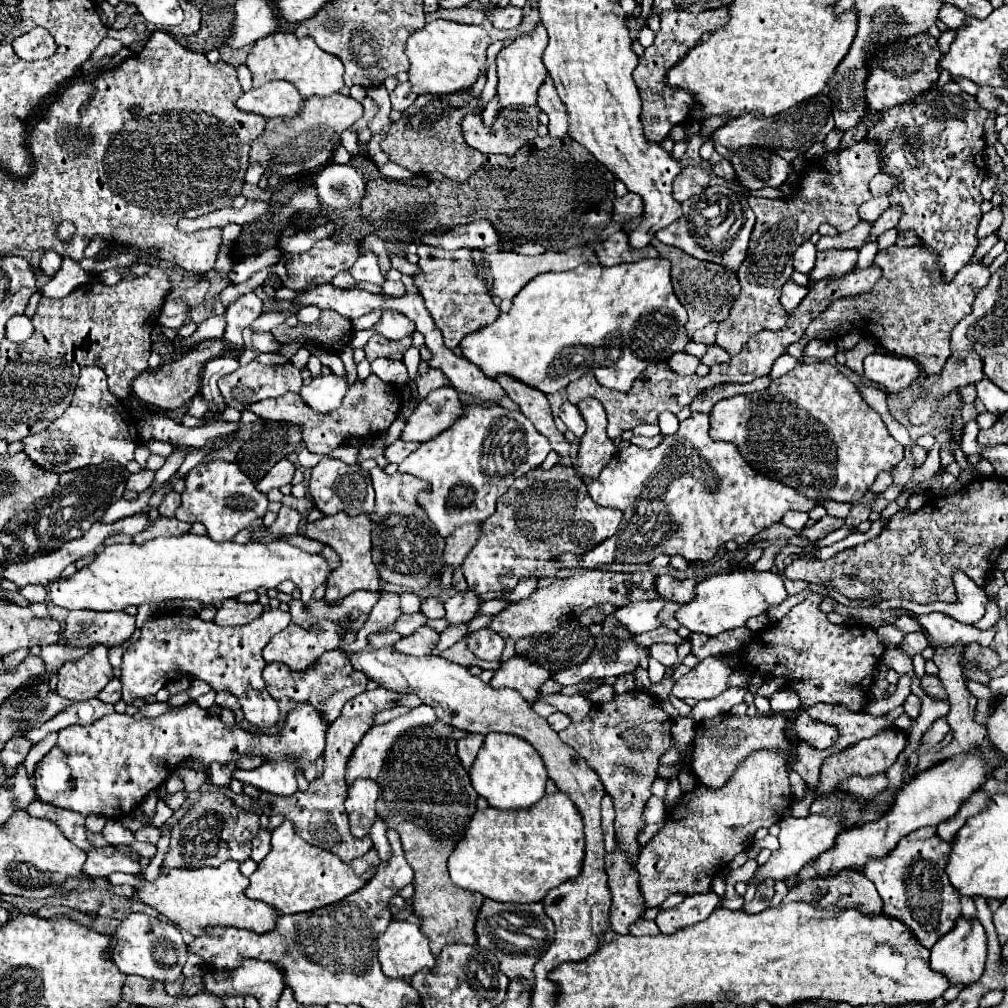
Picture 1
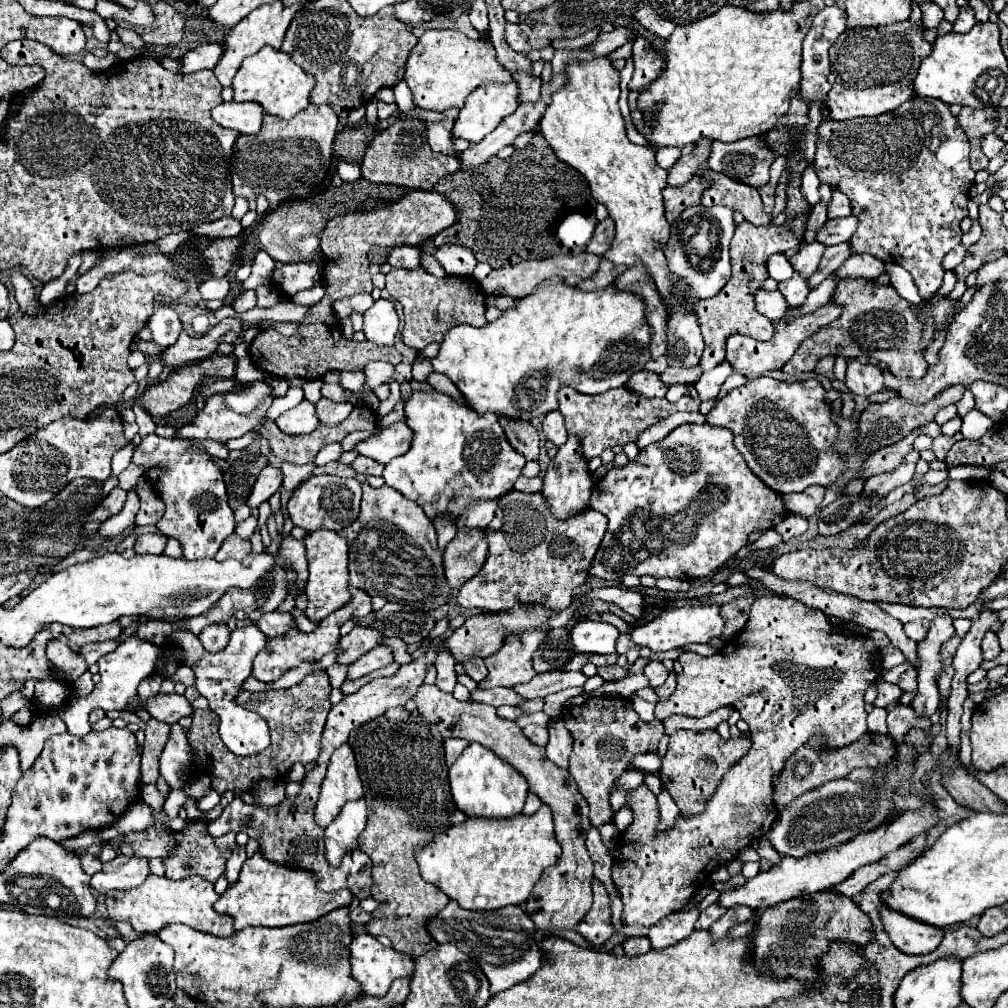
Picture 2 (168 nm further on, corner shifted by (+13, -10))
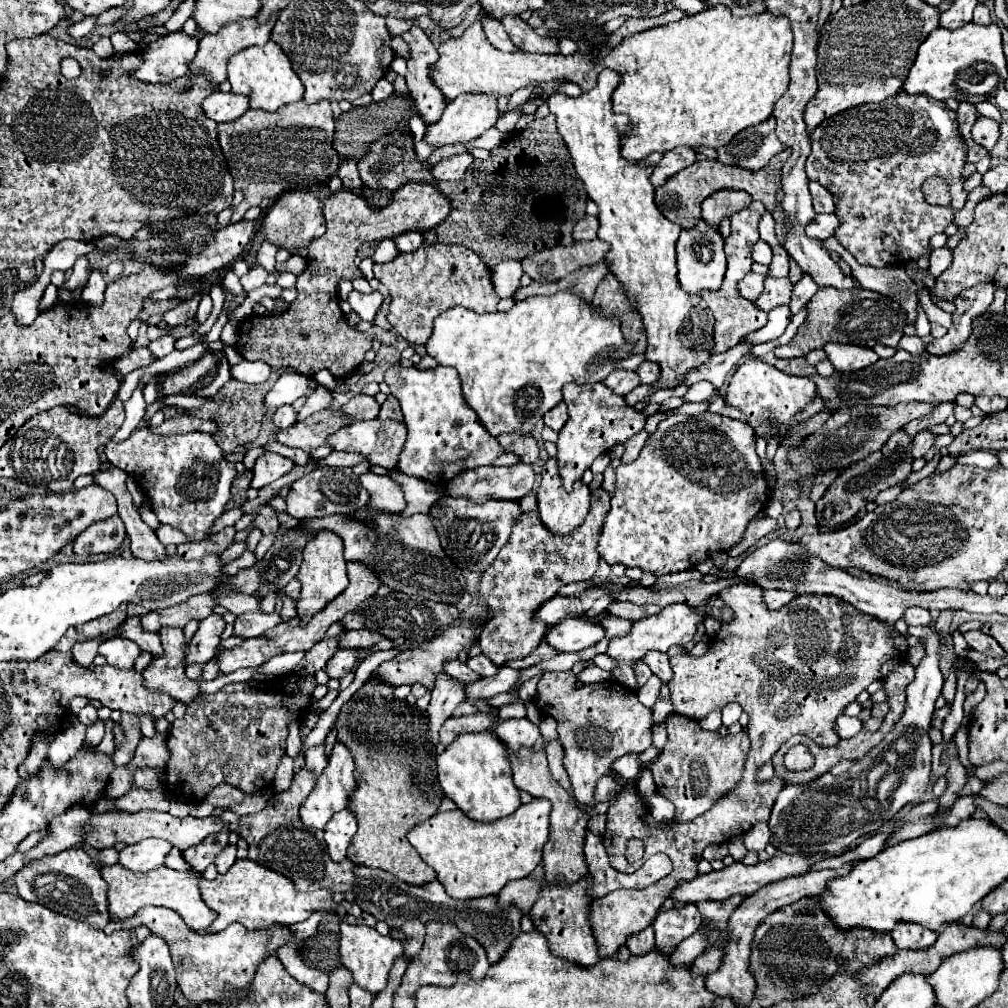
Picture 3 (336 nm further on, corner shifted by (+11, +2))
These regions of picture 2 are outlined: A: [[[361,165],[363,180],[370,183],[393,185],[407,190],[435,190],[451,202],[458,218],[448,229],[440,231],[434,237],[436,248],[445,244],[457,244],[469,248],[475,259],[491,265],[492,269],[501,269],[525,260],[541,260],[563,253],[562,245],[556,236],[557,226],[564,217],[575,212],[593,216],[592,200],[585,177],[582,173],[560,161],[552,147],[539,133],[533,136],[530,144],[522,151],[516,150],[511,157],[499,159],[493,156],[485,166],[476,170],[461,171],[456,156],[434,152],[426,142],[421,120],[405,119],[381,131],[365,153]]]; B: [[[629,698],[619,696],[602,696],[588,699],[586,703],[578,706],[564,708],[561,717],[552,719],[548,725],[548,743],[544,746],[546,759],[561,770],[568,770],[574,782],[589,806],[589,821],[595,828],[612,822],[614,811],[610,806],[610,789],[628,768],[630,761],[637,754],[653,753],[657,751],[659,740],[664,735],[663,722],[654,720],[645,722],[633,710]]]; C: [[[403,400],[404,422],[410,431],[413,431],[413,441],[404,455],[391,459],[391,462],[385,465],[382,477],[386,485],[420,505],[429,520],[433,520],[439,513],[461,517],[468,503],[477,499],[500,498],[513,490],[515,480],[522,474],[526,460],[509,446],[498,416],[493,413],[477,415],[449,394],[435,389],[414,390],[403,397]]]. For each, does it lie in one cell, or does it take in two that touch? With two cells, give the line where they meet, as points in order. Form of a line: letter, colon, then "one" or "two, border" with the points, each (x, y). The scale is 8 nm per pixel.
A: two, border (459, 170), (442, 177), (435, 184), (434, 189)
B: two, border (561, 717), (564, 727), (572, 738), (571, 750), (568, 756), (568, 769)
C: one

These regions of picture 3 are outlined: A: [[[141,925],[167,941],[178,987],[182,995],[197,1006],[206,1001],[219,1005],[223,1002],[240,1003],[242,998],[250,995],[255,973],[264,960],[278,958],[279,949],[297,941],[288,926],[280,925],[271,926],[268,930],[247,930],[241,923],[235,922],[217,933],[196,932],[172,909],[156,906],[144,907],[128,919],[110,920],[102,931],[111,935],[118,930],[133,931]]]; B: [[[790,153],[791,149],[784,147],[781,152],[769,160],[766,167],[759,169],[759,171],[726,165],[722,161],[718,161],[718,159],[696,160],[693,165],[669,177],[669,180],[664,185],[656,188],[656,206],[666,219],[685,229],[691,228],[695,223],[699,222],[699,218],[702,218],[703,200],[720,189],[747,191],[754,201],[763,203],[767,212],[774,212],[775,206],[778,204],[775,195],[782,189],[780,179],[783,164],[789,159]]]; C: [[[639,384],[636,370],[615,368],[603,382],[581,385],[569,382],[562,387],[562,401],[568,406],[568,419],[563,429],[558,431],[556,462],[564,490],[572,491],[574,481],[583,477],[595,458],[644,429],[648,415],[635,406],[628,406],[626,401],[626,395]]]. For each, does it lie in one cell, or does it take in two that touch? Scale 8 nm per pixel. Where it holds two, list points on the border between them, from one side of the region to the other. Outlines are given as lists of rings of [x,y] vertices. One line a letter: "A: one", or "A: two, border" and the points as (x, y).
A: one
B: one
C: two, border (602, 382), (616, 393), (625, 396)

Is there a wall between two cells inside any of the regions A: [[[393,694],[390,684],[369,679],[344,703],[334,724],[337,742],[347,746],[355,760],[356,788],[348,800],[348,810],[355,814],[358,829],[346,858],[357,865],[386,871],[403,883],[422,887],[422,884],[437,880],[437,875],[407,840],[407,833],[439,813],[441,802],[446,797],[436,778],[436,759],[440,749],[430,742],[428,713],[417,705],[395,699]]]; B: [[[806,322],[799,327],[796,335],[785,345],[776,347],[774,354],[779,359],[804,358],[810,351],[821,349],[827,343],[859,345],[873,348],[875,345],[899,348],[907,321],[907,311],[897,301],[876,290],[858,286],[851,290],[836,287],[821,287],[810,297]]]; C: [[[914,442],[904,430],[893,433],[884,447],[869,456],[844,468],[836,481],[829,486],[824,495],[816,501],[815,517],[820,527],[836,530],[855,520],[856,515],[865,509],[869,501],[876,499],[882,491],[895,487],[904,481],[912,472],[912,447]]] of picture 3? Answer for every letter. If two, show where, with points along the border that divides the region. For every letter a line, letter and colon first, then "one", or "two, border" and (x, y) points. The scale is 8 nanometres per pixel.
A: one
B: one
C: one

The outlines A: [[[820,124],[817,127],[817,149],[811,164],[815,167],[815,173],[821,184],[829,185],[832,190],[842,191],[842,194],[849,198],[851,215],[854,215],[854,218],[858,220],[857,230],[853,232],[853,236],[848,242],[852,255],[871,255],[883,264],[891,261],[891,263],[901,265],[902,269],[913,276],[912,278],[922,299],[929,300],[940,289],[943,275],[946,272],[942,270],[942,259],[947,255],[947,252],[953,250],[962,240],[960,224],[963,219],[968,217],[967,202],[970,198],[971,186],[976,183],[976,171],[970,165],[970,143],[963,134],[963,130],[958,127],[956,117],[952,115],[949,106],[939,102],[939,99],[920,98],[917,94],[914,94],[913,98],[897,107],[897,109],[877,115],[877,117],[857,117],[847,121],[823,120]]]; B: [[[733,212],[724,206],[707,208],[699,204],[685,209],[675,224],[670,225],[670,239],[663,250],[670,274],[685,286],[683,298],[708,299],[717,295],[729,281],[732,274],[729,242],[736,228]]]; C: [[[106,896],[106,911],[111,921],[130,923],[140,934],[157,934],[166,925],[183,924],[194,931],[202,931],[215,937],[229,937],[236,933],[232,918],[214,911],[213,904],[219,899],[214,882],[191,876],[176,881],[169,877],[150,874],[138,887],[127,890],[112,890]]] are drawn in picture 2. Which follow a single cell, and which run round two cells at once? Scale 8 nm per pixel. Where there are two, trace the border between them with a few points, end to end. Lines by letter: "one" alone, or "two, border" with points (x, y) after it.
A: one
B: one
C: one

